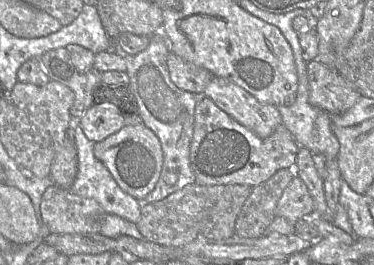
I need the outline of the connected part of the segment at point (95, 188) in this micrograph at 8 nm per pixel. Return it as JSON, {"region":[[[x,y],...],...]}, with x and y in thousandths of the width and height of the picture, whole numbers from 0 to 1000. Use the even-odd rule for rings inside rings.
{"region":[[[195,449],[195,487],[206,558],[209,649],[187,725],[222,747],[251,751],[286,808],[313,811],[366,849],[377,815],[377,762],[332,725],[283,626],[254,592],[254,540],[227,513],[206,449]]]}

